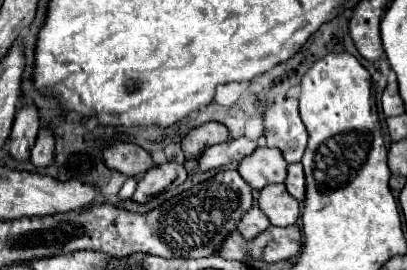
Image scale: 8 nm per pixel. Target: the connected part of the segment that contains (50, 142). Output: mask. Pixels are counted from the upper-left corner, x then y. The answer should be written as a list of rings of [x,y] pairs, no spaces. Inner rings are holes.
[[[42,127],[40,129],[40,135],[38,135],[38,141],[32,149],[32,163],[36,167],[44,167],[44,165],[50,165],[54,161],[54,147],[56,147],[56,137],[52,133],[50,127]]]

